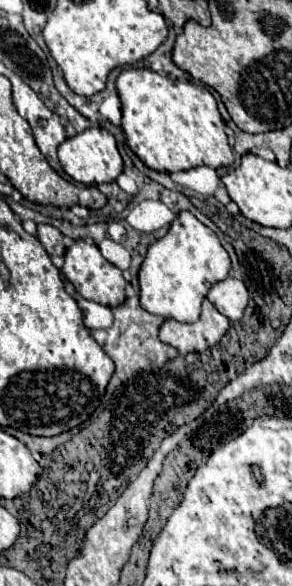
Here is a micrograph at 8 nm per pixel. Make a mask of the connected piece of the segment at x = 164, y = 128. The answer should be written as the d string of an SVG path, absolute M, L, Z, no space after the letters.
M130 68L120 72L116 88L122 102L122 130L126 134L126 142L148 168L172 174L196 166L220 168L234 164L234 150L228 146L228 138L224 134L224 120L218 112L214 96L204 86L196 86L188 80L170 80L168 76L160 76L158 72L148 68Z

